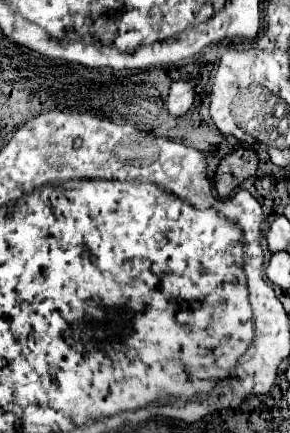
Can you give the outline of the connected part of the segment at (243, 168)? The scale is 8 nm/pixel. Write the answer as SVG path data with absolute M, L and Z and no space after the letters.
M239 147L233 153L225 155L215 171L215 189L219 195L229 195L239 187L247 177L257 171L257 153L253 149Z

